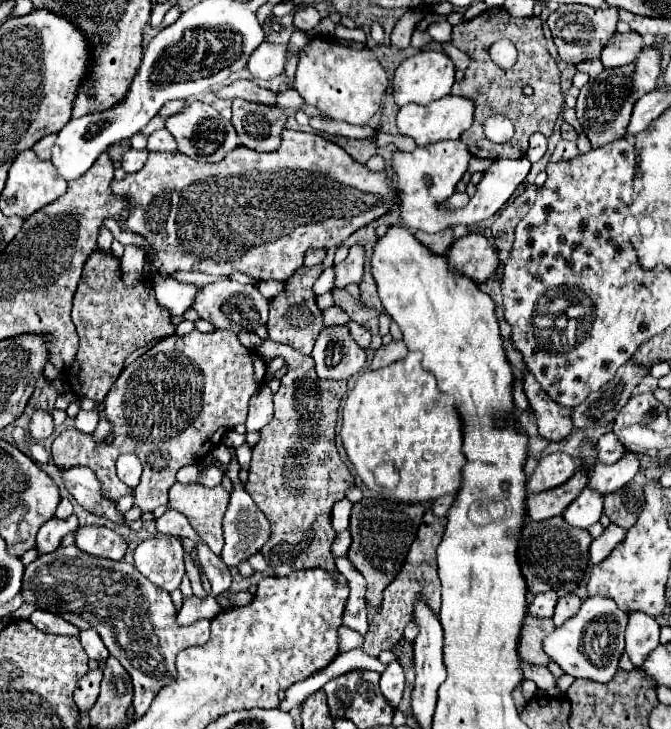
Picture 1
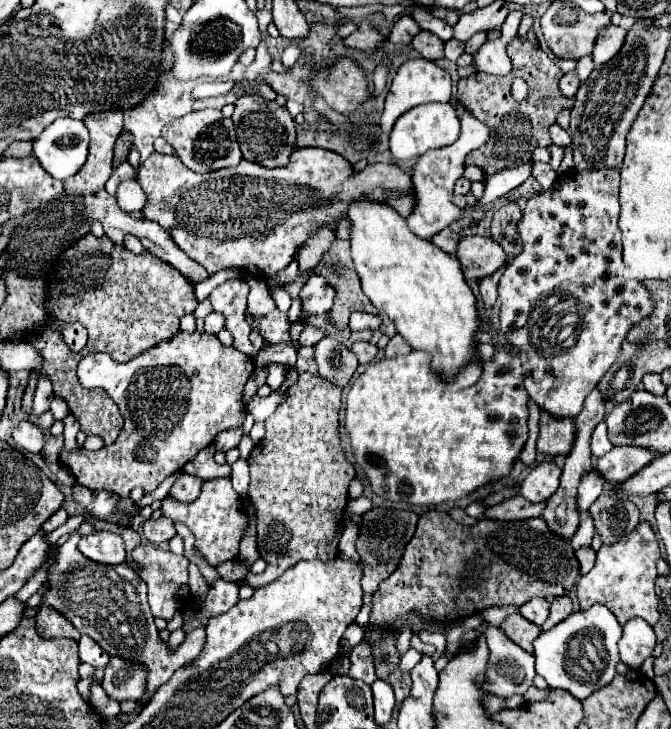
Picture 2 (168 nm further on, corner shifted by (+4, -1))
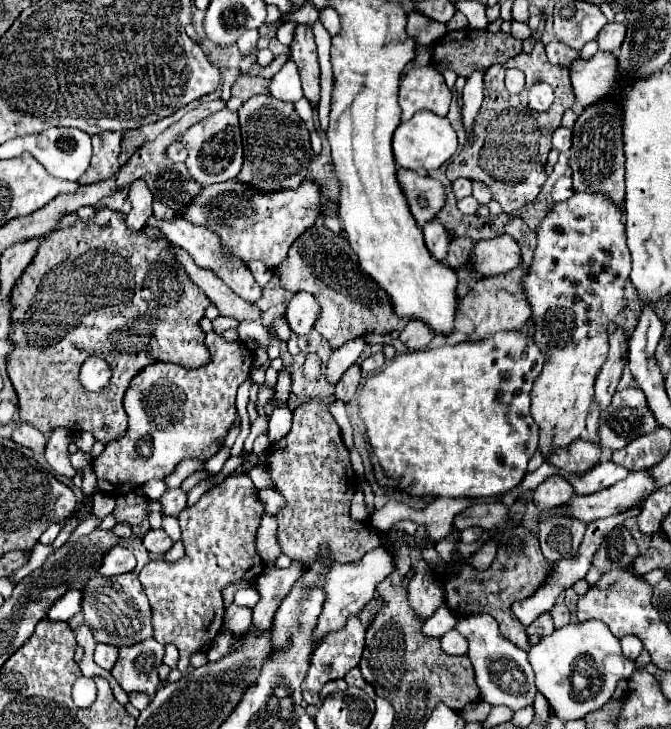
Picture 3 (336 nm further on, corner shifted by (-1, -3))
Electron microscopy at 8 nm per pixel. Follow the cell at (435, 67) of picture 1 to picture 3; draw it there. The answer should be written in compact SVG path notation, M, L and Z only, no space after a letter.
M424 65L424 67L412 67L404 79L400 81L400 97L398 103L402 107L402 121L408 121L416 111L420 109L430 109L436 115L446 115L448 107L452 101L452 91L446 87L444 77L432 69L432 65Z

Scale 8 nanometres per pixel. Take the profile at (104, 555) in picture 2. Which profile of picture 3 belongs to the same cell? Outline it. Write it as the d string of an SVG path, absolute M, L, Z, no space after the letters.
M114 545L112 549L108 549L108 555L104 555L104 561L100 565L100 573L104 577L112 577L112 575L128 573L134 567L136 567L136 559L134 559L132 551L126 549L124 545Z

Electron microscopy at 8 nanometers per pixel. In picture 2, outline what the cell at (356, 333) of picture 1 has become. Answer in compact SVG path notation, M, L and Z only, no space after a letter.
M355 341L355 345L353 345L351 351L357 355L357 359L359 359L361 365L367 365L367 363L371 363L375 359L377 345L367 343L367 341Z

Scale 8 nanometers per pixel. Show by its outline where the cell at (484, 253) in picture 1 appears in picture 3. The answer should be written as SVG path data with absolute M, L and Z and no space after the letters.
M508 235L478 241L472 249L472 267L482 277L506 273L518 265L520 265L520 247Z

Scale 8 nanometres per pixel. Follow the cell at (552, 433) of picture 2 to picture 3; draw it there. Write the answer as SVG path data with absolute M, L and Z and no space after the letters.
M576 439L572 441L572 445L568 445L568 449L560 449L560 453L552 453L548 461L554 467L564 469L568 473L584 473L586 469L594 467L600 461L600 447L594 445L592 441Z

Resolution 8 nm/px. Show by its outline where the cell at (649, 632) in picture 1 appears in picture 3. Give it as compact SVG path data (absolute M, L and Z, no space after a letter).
M632 635L622 637L620 645L622 645L624 657L628 657L628 659L632 659L632 661L634 661L634 659L642 653L642 649L644 649L644 643L642 643L638 637L632 637Z

